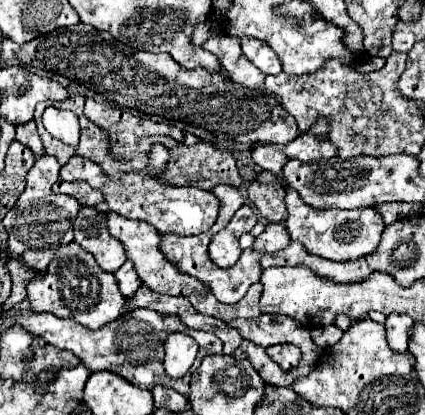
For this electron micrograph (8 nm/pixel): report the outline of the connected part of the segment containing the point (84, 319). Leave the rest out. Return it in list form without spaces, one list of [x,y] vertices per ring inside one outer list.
[[[71,242],[59,248],[57,256],[51,260],[45,274],[39,274],[27,286],[29,304],[33,312],[51,312],[59,318],[75,320],[89,330],[97,330],[111,320],[117,320],[123,312],[123,304],[127,298],[119,292],[119,284],[115,284],[115,276],[103,272],[93,254],[85,252],[79,244]]]

